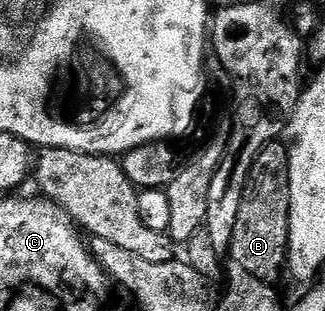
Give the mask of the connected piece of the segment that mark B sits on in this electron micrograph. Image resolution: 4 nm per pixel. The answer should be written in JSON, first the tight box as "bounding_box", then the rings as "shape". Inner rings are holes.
{"bounding_box":[228,143,289,282],"shape":[[[284,143],[265,144],[251,166],[243,203],[239,205],[239,219],[235,234],[231,234],[228,255],[239,262],[247,273],[268,282],[277,282],[287,268],[289,258],[289,149]]]}

